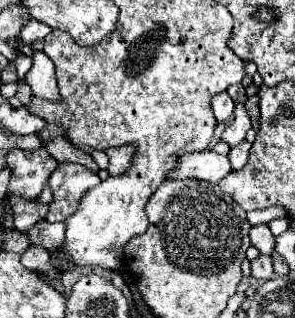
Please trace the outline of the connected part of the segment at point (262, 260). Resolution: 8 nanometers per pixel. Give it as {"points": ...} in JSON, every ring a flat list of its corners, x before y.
{"points":[[259,255,257,259,251,261,251,277,267,281,273,277,273,265,271,265,271,257,269,255]]}

